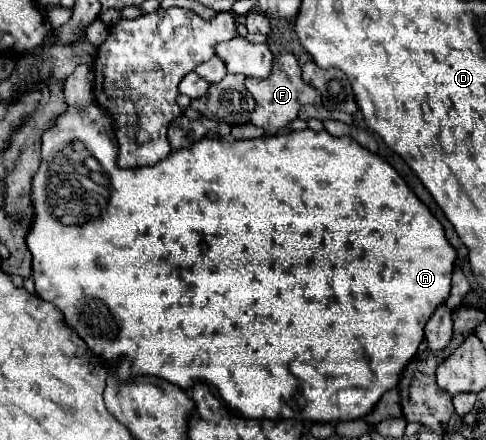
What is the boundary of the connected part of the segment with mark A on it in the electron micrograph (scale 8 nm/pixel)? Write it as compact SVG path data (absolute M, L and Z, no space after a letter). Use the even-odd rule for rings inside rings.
M98 102L88 104L86 108L76 108L76 106L68 106L68 110L56 118L54 126L50 126L48 130L44 130L42 134L42 162L40 162L40 170L36 172L36 176L32 178L32 208L34 208L34 218L32 218L32 226L30 232L26 236L26 244L28 250L32 252L32 278L36 284L36 292L38 296L46 296L46 300L54 302L58 306L58 310L64 316L64 322L68 328L72 328L88 346L90 350L108 360L110 364L116 366L116 372L122 380L132 380L134 376L158 376L162 380L168 380L176 386L180 386L182 390L190 390L194 384L202 382L206 384L222 402L226 402L232 410L236 410L240 416L250 416L250 418L268 418L268 420L278 420L284 418L284 406L288 404L288 400L294 396L296 388L300 386L302 396L306 398L306 406L301 410L298 417L302 420L314 420L314 422L342 422L342 420L356 420L356 418L364 418L374 404L382 398L384 392L388 392L390 388L394 388L400 382L400 374L402 368L410 362L410 358L418 352L418 346L424 338L424 326L430 320L434 308L442 302L446 302L446 296L450 292L450 278L452 278L452 268L454 268L454 260L456 260L456 250L448 244L446 236L444 236L444 228L442 224L432 216L432 212L414 196L414 192L406 186L406 182L402 180L402 176L384 160L380 160L376 154L372 154L370 150L366 150L364 146L360 146L354 138L334 138L330 136L326 130L314 132L310 128L302 130L302 132L284 132L284 134L276 134L276 136L262 136L256 140L216 140L216 138L202 138L198 144L183 148L172 152L166 160L150 166L150 168L132 168L132 170L124 170L118 168L116 164L116 156L118 156L118 140L114 134L114 120L108 112L104 112L104 108ZM92 172L100 172L106 180L108 186L102 186L98 182L92 180ZM200 242L206 242L206 248L200 248Z

